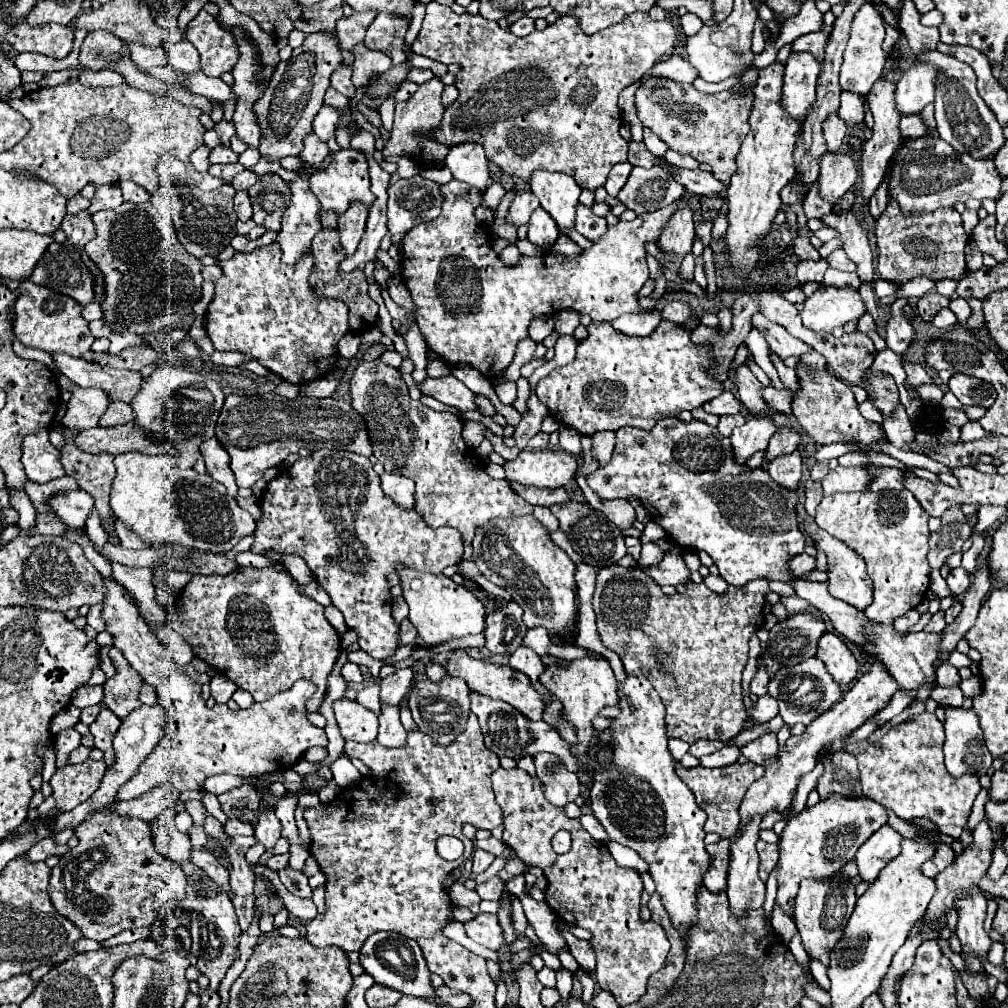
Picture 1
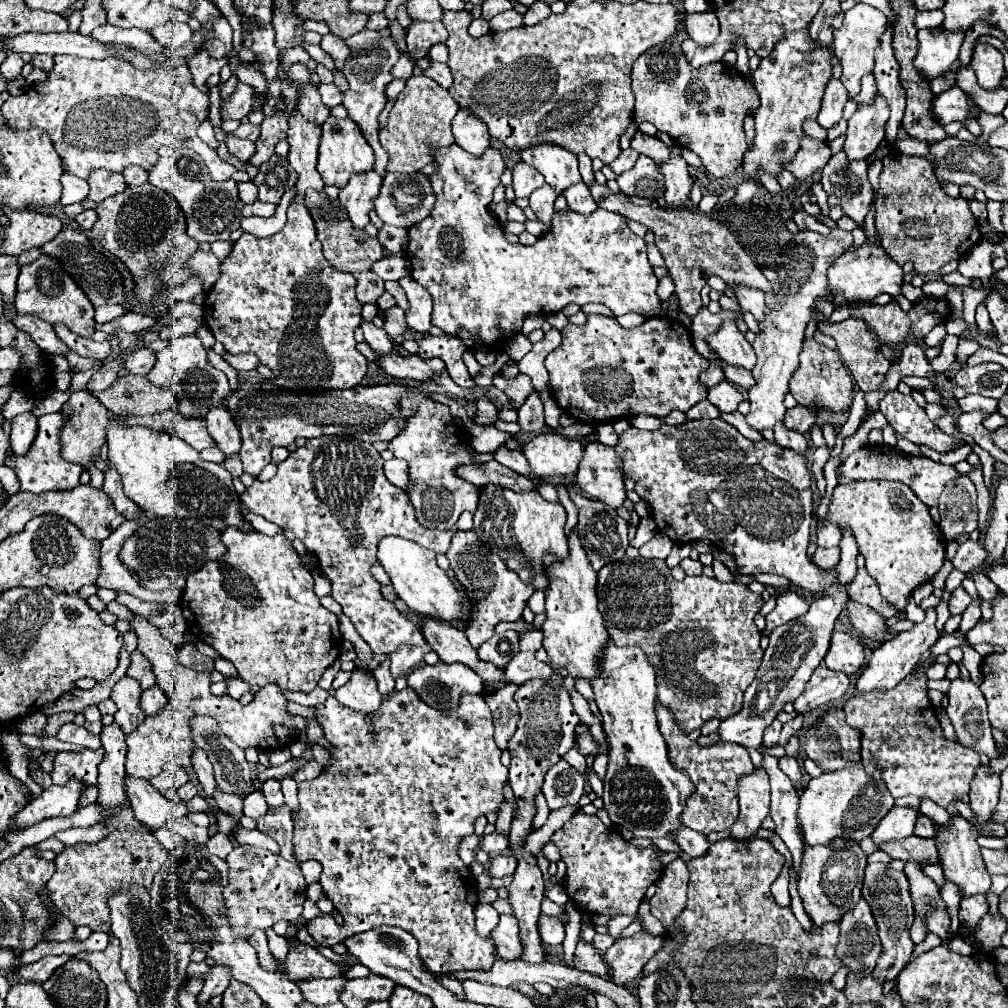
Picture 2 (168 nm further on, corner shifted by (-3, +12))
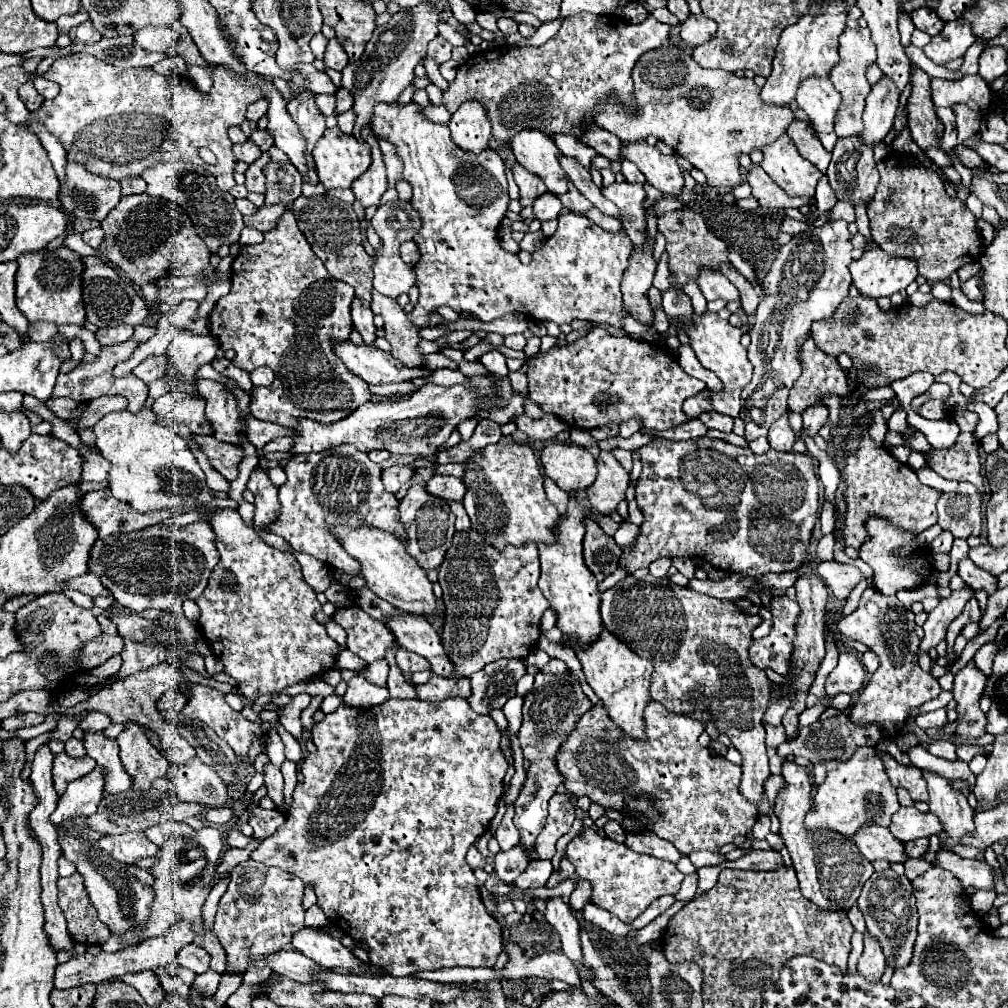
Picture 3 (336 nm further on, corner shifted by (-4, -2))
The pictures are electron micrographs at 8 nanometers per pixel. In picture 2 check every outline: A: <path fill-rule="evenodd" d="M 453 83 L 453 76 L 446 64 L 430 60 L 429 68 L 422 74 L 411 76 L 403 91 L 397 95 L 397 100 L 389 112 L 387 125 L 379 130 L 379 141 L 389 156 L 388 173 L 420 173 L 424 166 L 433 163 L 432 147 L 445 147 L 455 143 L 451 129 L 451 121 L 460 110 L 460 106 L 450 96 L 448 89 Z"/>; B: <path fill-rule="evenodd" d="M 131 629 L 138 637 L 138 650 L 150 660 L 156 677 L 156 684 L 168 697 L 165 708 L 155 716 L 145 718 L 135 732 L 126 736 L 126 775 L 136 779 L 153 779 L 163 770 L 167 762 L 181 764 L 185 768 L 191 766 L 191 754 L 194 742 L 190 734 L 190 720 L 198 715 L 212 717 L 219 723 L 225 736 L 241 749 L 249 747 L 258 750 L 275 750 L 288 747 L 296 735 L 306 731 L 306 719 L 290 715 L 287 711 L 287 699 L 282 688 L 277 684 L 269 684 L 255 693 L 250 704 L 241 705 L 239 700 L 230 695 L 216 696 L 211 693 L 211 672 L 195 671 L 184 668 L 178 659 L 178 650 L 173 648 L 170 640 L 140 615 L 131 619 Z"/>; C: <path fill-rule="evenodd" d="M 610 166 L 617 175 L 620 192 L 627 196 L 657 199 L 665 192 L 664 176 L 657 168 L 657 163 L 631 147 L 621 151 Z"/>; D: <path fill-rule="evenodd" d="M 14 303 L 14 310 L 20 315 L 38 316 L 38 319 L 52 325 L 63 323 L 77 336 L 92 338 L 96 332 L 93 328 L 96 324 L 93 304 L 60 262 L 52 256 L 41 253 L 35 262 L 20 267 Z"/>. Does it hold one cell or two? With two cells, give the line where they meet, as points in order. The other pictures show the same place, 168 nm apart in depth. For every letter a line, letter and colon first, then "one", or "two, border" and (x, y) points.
A: two, border (422, 74), (434, 79), (447, 89)
B: one
C: two, border (639, 154), (629, 169), (617, 175)
D: one

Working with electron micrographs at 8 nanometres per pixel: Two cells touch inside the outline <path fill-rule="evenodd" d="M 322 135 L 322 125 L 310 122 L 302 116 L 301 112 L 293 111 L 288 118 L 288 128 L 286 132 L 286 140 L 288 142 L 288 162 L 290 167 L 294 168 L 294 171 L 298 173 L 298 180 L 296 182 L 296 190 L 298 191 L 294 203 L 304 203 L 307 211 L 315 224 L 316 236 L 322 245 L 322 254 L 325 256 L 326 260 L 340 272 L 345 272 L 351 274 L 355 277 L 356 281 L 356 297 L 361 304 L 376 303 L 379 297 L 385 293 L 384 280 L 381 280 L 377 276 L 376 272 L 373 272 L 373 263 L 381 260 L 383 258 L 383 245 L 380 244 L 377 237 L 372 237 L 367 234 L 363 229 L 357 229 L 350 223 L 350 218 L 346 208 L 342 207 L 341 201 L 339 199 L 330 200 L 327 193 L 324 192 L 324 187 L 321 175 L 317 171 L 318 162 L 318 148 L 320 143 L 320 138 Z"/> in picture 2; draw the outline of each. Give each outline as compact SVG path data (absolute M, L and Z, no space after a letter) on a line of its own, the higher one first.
M293 111L290 114L286 132L286 140L289 146L287 158L290 167L293 167L294 171L298 173L296 182L298 193L293 201L294 203L304 203L304 196L309 189L322 190L326 186L316 168L321 135L322 125L306 120L301 112Z
M309 189L304 196L304 204L315 224L316 236L322 245L322 254L326 260L340 272L351 274L356 281L356 297L361 304L376 303L385 293L384 280L373 272L373 263L383 258L383 245L377 237L372 237L363 229L357 229L350 223L346 208L339 199L330 200L322 190Z

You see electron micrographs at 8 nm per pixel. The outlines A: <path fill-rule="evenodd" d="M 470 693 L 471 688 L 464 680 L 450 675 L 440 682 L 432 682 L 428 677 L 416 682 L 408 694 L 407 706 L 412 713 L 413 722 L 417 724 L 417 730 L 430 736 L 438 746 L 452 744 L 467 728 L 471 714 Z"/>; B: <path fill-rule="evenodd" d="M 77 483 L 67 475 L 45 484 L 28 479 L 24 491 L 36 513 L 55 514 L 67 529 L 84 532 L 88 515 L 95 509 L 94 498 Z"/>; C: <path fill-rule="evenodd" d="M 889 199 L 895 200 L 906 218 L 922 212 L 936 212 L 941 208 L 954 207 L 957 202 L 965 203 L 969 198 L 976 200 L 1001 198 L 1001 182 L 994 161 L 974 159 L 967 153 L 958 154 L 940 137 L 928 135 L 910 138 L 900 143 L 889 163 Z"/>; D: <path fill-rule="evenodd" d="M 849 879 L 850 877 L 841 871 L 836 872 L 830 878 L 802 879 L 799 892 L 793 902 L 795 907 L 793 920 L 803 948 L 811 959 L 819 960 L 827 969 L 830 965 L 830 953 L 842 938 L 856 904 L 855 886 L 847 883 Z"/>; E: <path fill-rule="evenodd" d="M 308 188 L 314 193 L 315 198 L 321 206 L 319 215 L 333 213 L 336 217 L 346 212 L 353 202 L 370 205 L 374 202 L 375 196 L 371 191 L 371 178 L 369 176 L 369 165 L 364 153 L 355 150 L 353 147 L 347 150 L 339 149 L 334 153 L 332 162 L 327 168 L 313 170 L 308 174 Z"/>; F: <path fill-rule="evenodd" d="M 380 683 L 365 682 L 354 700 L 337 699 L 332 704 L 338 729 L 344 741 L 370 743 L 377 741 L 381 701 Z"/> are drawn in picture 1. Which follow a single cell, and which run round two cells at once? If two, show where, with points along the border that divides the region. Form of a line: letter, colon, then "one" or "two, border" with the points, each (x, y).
A: one
B: two, border (79, 489), (66, 490), (56, 494), (48, 502), (48, 505), (55, 513)
C: one
D: one
E: one
F: two, border (355, 699), (367, 707), (378, 717)

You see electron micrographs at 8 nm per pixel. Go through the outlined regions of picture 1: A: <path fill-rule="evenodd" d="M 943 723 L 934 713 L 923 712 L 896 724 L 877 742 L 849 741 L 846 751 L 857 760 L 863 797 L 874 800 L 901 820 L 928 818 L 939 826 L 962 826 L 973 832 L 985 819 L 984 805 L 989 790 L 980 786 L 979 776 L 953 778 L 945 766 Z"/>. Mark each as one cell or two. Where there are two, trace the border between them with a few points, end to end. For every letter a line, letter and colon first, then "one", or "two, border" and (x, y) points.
A: two, border (982, 787), (973, 800), (966, 824)

